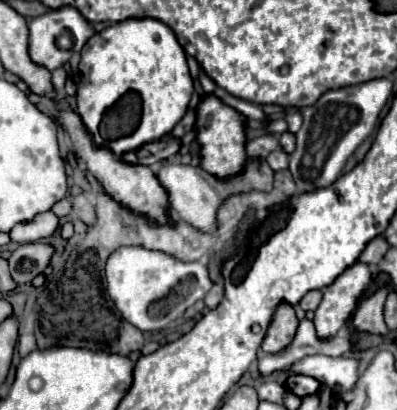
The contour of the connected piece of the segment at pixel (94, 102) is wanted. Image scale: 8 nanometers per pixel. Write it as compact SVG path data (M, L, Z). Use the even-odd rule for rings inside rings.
M128 18L94 34L82 48L80 74L78 114L94 142L108 146L116 156L172 132L194 92L182 46L174 32L154 18ZM132 94L140 98L140 116L132 116Z

